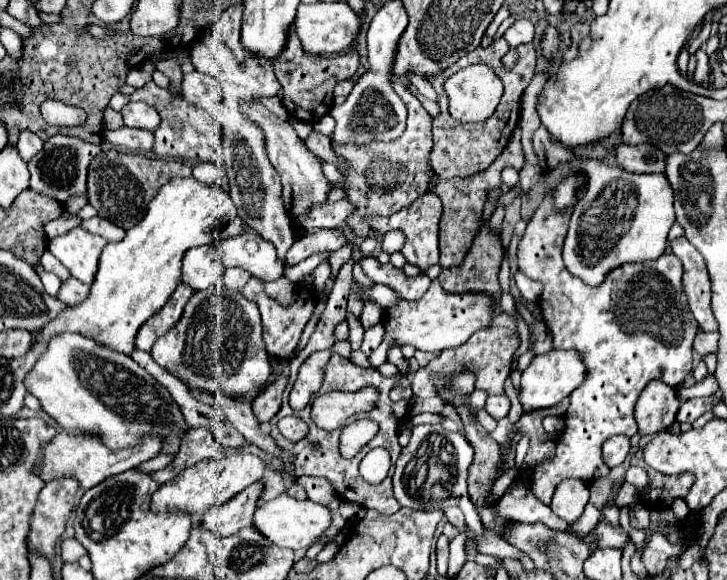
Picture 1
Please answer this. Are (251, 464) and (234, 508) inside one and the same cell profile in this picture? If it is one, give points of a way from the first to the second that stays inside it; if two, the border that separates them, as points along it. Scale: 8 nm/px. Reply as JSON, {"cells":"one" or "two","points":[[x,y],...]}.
{"cells":"two","points":[[199,518],[210,510],[211,507],[226,503],[229,499],[237,496],[243,489],[250,487],[255,481],[261,480]]}

